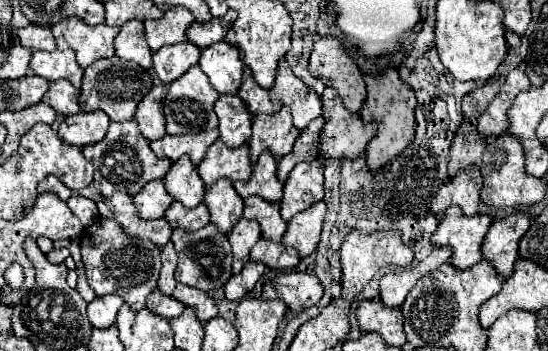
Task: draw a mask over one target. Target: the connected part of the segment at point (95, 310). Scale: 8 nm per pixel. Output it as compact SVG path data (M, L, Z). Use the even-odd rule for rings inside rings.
M105 296L105 298L95 298L89 306L87 306L87 316L89 316L89 322L99 328L99 330L105 330L109 326L115 324L115 316L119 312L119 308L123 306L123 300L117 298L117 296Z

